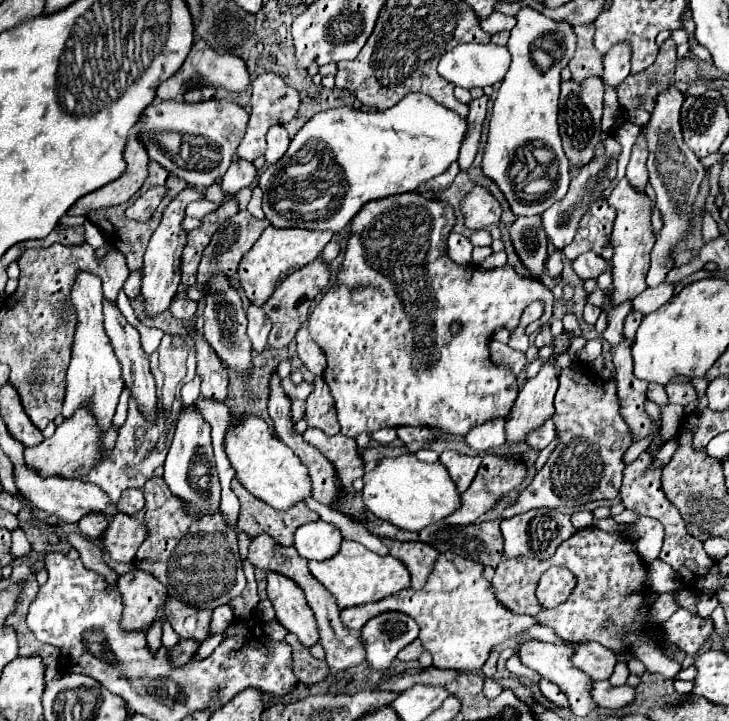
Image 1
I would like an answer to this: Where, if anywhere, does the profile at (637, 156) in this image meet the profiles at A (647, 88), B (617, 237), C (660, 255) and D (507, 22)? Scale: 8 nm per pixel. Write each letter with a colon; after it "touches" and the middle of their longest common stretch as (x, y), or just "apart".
A: apart
B: touches (632, 186)
C: touches (647, 155)
D: apart

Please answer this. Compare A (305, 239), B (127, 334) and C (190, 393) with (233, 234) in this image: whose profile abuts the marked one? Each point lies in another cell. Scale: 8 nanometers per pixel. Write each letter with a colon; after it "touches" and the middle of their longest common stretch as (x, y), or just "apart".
A: touches (249, 249)
B: apart
C: apart

